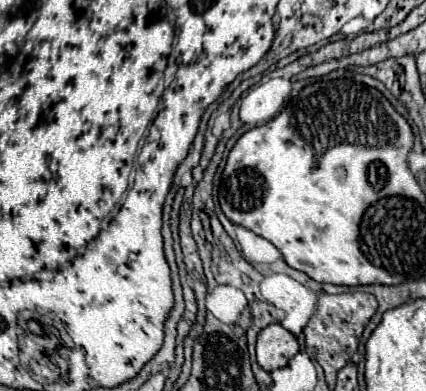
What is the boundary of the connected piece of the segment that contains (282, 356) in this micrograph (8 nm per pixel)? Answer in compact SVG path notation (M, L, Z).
M272 323L258 333L256 357L264 371L274 371L288 365L288 361L300 351L298 339L286 331L280 323Z

